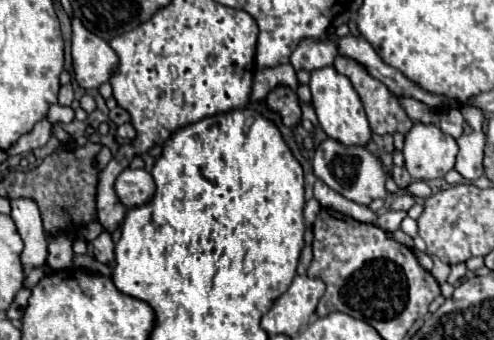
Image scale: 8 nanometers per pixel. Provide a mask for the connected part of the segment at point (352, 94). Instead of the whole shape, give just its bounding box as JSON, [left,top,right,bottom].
[310,67,372,147]

